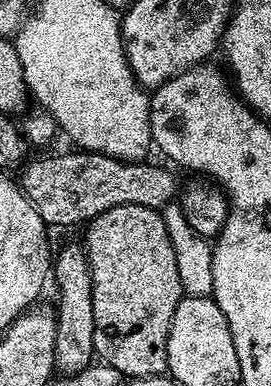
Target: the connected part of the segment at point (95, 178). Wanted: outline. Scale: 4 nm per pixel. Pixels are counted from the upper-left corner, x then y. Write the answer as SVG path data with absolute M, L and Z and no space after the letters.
M73 153L58 154L55 158L38 158L31 166L26 164L21 167L20 189L30 199L36 212L40 212L47 227L78 225L81 227L96 215L103 214L108 208L116 208L120 204L140 204L144 208L161 211L162 207L171 205L179 193L180 182L179 179L174 179L173 172L165 170L162 166L149 166L149 161L122 162L118 158L103 154Z

